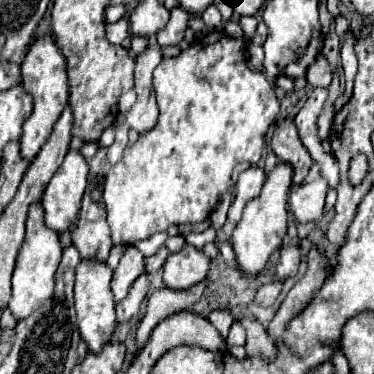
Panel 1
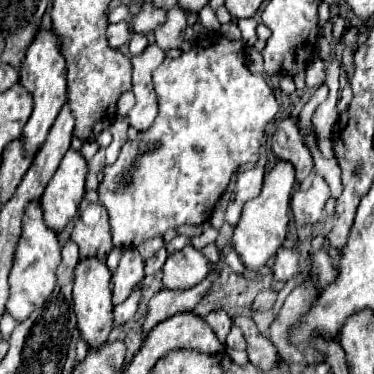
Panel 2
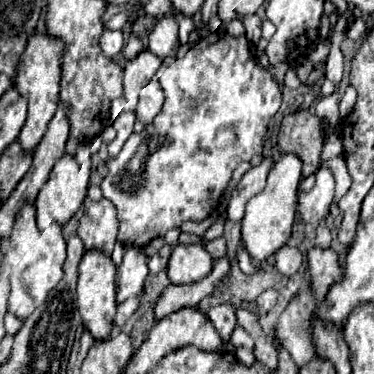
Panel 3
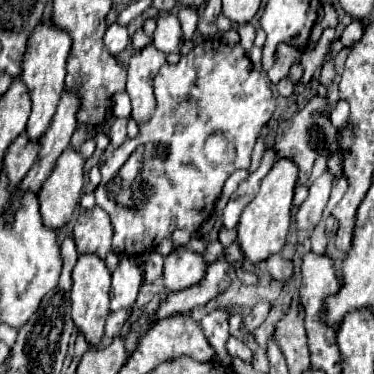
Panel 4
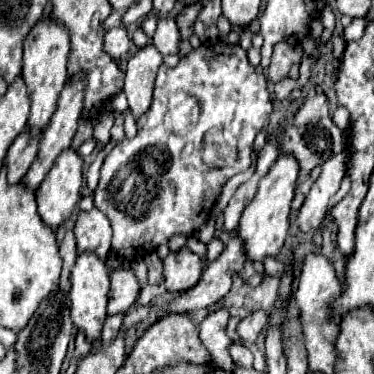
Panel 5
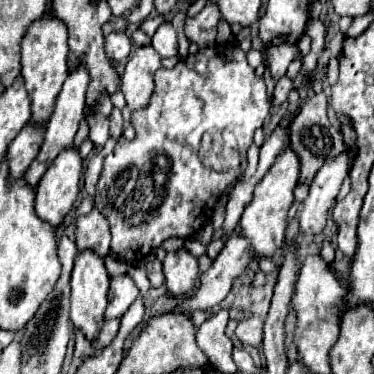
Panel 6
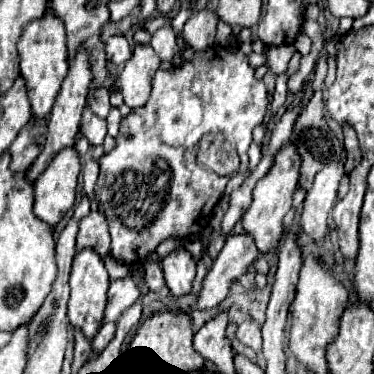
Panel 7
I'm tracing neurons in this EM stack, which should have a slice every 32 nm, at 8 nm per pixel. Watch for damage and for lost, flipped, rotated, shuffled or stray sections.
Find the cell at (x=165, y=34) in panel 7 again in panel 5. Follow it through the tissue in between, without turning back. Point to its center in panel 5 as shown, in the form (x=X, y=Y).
(x=166, y=39)

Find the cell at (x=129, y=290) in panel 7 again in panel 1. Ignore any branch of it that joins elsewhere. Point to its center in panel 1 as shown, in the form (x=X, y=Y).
(x=132, y=266)

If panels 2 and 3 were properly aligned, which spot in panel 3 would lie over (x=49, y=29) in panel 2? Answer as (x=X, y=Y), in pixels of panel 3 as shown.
(x=44, y=35)

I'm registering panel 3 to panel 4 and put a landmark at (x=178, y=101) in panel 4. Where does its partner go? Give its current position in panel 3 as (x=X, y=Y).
(x=183, y=95)

